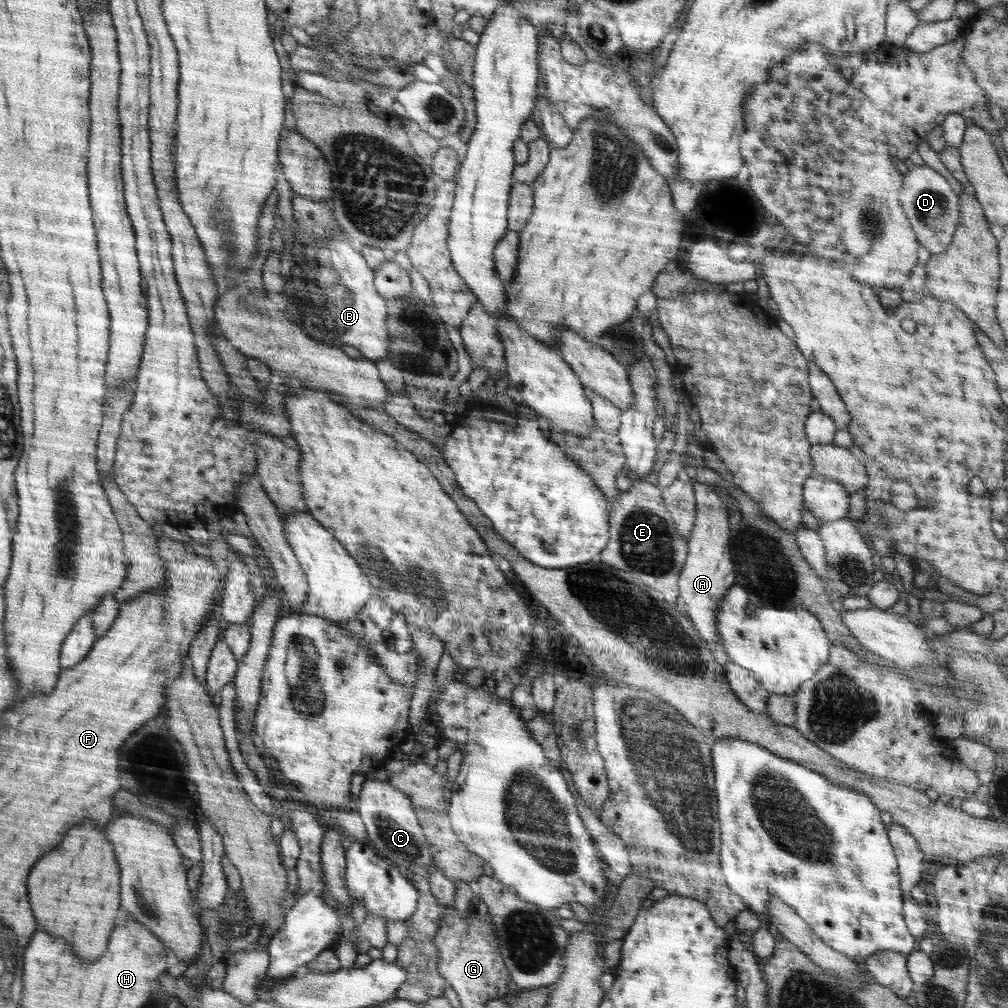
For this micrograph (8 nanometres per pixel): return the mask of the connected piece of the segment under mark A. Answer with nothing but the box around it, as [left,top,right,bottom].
[677,483,736,670]

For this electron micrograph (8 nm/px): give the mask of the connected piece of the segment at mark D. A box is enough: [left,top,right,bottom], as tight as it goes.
[899,165,960,255]

